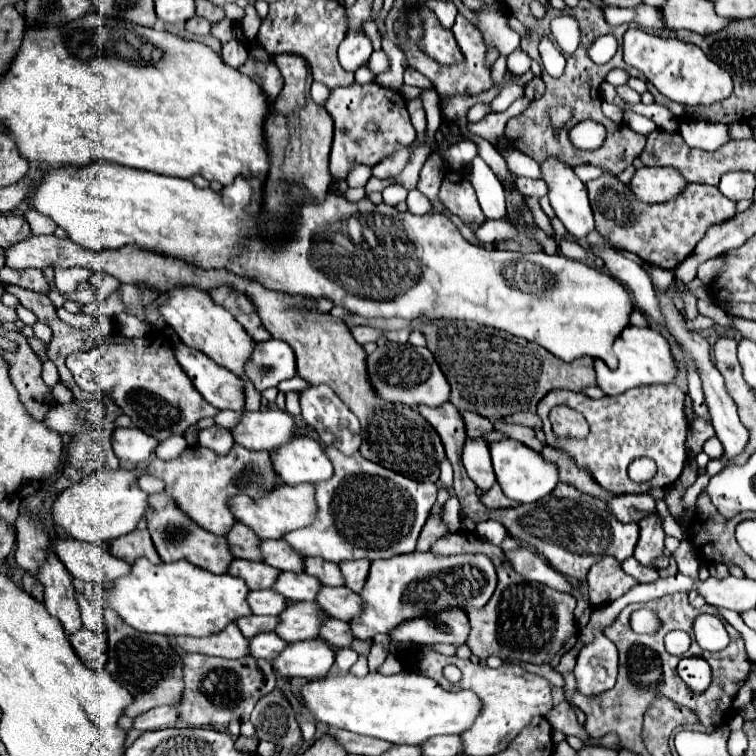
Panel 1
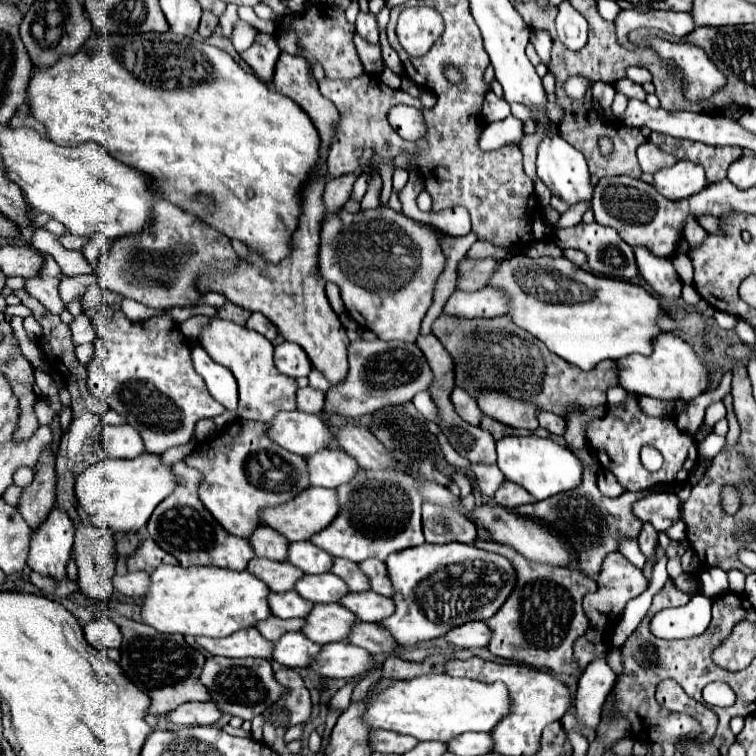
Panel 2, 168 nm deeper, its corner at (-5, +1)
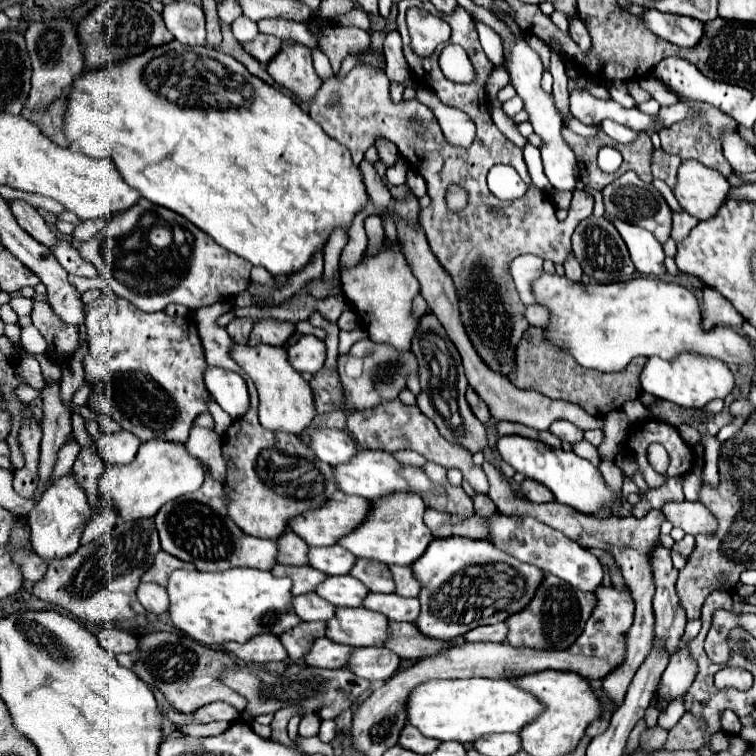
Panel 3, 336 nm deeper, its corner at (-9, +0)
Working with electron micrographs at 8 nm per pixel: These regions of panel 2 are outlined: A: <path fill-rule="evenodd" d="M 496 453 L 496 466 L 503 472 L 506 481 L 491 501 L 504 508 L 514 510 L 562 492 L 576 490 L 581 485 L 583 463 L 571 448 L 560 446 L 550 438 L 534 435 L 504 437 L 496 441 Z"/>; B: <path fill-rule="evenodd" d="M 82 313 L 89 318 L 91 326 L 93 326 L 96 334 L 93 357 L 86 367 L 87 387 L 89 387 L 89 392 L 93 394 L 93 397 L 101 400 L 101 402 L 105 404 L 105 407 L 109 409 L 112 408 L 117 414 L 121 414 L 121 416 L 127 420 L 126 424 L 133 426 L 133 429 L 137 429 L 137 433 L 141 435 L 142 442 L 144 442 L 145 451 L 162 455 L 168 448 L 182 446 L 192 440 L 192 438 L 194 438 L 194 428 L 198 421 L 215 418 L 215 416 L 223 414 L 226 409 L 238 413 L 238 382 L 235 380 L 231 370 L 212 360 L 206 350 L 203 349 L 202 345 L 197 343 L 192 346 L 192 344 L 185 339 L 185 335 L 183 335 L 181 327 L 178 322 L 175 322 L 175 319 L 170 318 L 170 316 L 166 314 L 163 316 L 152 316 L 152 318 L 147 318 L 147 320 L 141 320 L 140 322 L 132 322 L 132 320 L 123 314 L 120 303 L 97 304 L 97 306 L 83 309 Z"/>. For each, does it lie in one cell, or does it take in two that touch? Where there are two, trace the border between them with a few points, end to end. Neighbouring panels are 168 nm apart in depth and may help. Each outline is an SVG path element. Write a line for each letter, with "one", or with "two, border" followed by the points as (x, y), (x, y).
A: two, border (506, 481), (518, 483), (536, 500)
B: two, border (191, 345), (190, 355), (193, 368), (204, 382), (206, 390), (225, 409)

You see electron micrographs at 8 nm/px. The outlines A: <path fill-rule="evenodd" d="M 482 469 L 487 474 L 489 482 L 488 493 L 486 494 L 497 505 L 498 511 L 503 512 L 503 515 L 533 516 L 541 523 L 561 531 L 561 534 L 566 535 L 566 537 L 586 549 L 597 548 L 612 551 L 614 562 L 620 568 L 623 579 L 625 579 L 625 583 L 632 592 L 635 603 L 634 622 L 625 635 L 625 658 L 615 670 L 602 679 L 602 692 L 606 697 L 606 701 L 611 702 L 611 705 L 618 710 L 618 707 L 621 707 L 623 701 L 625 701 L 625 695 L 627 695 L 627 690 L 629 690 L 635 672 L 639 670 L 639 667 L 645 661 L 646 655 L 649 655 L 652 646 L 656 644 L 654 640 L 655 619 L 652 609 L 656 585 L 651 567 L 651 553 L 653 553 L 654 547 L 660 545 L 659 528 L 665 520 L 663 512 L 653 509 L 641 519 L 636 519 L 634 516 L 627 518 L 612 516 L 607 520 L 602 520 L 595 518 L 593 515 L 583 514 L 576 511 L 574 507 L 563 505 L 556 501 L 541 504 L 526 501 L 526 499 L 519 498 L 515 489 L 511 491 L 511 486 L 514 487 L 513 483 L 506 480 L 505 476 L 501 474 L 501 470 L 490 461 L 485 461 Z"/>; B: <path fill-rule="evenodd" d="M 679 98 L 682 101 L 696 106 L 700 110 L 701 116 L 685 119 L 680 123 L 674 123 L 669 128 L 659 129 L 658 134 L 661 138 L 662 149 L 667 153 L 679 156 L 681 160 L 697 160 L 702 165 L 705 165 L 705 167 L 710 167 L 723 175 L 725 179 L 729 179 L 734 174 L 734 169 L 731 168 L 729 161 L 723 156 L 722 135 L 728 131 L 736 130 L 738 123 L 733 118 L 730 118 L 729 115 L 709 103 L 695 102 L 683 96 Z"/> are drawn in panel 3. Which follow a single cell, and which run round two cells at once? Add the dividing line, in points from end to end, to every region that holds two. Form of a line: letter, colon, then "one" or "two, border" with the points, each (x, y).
A: one
B: one

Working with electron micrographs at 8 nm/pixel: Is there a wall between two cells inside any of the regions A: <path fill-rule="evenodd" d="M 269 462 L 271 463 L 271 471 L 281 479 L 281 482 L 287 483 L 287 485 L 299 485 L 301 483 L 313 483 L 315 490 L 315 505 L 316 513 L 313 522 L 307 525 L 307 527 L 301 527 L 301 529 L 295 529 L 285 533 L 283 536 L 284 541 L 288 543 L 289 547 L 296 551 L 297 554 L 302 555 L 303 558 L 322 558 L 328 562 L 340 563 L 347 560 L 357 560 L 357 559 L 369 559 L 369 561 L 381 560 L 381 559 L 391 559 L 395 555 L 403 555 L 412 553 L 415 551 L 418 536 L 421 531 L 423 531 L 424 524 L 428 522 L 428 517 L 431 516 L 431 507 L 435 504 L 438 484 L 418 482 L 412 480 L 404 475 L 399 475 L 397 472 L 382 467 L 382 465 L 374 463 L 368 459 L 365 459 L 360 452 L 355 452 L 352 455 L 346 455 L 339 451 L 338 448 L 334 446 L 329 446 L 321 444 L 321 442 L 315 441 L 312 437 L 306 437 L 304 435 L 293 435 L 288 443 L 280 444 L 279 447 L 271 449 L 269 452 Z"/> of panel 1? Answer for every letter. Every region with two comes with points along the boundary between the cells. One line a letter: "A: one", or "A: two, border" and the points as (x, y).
A: two, border (323, 444), (324, 453), (332, 465), (332, 474), (329, 478), (314, 484)

